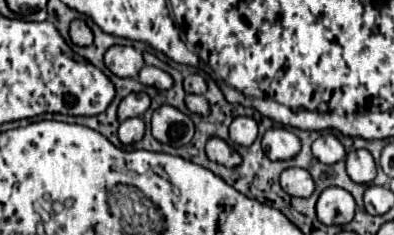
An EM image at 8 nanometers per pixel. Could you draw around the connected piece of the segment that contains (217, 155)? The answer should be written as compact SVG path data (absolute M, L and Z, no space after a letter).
M217 136L209 138L209 142L205 146L205 152L207 152L209 160L219 162L219 164L223 164L227 168L235 168L235 166L241 164L241 156L233 148L229 148L229 144L225 140L221 140Z

